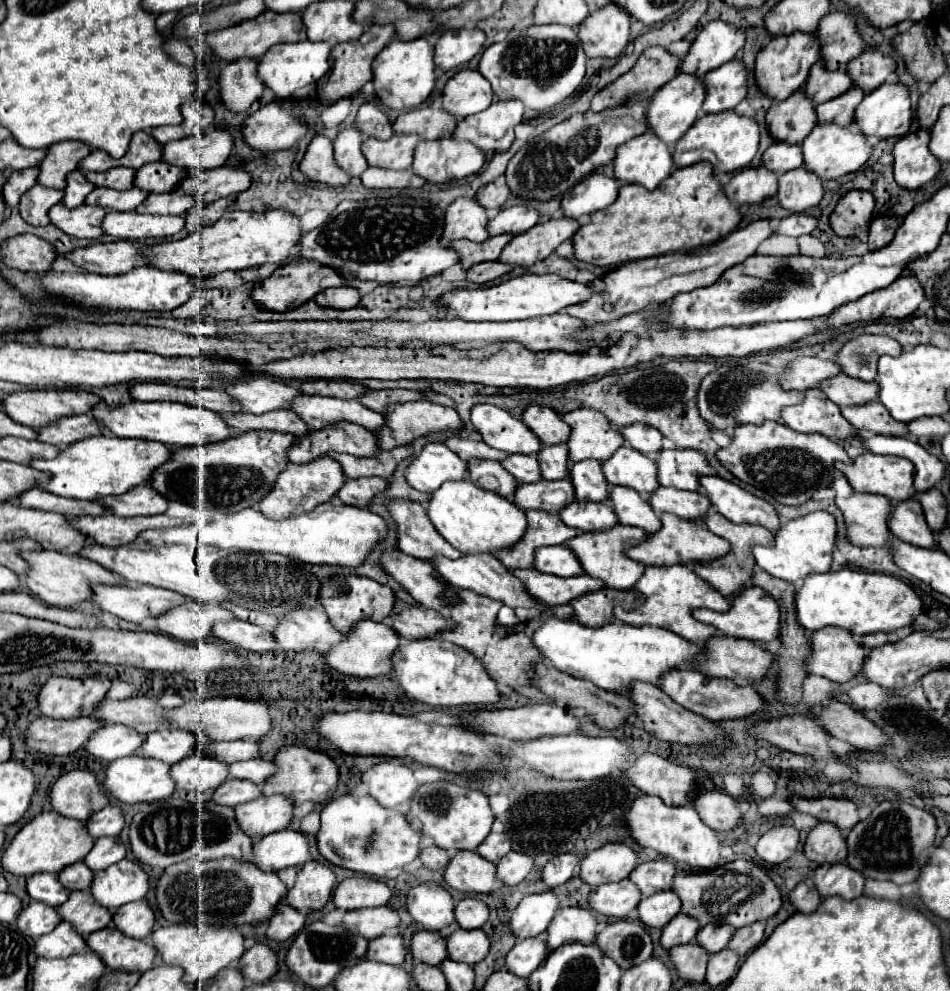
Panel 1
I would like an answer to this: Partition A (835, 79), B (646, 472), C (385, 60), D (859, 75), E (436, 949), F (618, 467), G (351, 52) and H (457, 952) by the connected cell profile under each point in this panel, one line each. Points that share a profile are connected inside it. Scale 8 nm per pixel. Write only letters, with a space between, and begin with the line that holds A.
A
B F
C
D
E
G
H

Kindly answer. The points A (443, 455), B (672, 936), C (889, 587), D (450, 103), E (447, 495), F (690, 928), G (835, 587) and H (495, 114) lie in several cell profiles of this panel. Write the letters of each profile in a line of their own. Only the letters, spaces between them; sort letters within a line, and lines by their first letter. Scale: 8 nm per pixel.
A
B F
C G
D
E
H

